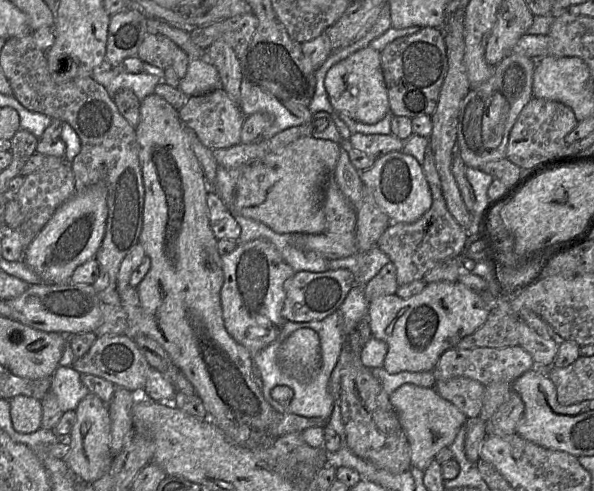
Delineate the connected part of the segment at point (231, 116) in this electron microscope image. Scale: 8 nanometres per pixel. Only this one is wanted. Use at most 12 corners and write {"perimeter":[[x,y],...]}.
{"perimeter":[[223,88],[178,113],[211,150],[241,142],[245,115]]}

